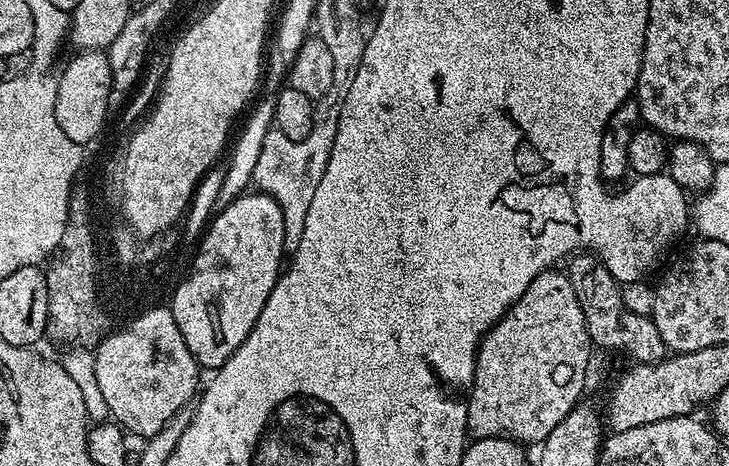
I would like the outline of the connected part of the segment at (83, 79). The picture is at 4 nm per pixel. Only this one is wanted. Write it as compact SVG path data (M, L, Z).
M80 50L75 53L77 56L64 68L64 73L59 73L56 81L56 101L54 102L54 118L58 118L58 126L63 127L63 132L69 132L73 139L88 140L89 134L98 134L104 127L104 119L108 116L108 99L114 96L112 91L112 75L110 74L110 62L107 55L100 50Z

